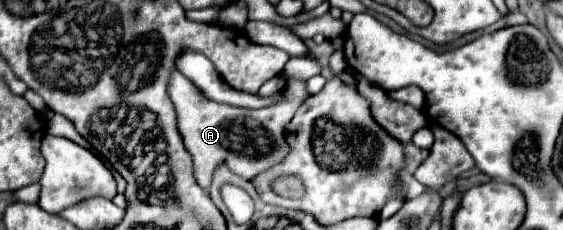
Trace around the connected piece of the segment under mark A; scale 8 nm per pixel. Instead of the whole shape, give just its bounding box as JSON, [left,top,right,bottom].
[167,69,309,189]

